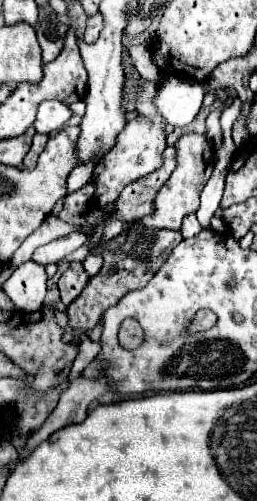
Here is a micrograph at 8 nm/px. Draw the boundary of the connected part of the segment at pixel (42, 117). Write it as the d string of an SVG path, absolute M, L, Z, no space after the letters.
M44 101L38 107L38 117L34 121L34 127L38 133L52 135L52 133L60 131L70 117L72 117L72 111L68 105L60 103L60 101Z

